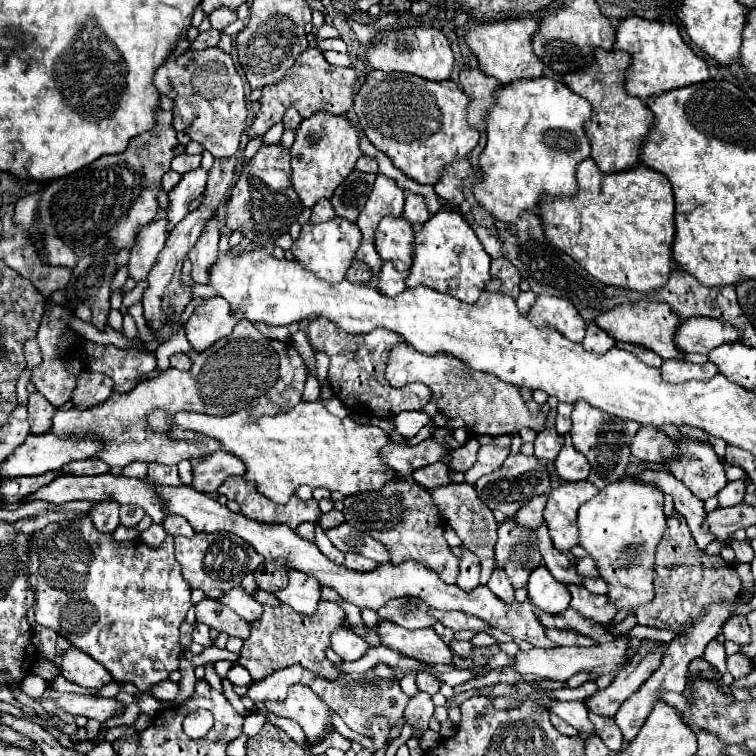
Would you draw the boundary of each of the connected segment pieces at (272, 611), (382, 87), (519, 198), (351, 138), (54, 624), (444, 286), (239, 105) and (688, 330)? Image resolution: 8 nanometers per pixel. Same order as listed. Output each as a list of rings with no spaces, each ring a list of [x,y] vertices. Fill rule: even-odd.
[[[321,601],[319,611],[313,617],[301,617],[301,613],[293,613],[291,607],[282,604],[281,607],[269,607],[265,605],[261,621],[251,623],[251,637],[245,641],[241,649],[239,663],[251,673],[253,679],[263,679],[267,673],[273,673],[277,669],[289,667],[289,665],[303,665],[305,669],[335,679],[339,671],[331,661],[325,657],[325,649],[331,645],[329,635],[333,629],[341,625],[341,619],[345,611],[331,601]],[[280,608],[281,611],[280,612]],[[284,611],[284,612],[283,612]]]
[[[369,71],[361,91],[357,93],[357,97],[353,97],[353,111],[367,139],[379,151],[389,155],[397,169],[401,169],[407,177],[415,179],[417,183],[435,185],[445,165],[463,159],[479,143],[479,133],[467,125],[467,103],[469,97],[459,87],[455,87],[451,79],[435,83],[417,75]]]
[[[553,77],[519,79],[501,85],[497,105],[485,117],[487,145],[479,155],[483,181],[471,187],[481,207],[501,221],[517,221],[523,211],[537,209],[543,193],[575,195],[575,169],[591,153],[583,129],[591,113],[589,101],[573,95],[569,87]]]
[[[319,111],[309,119],[303,119],[291,147],[291,183],[303,207],[311,209],[323,197],[331,199],[337,185],[353,171],[355,161],[361,155],[357,131],[349,123],[347,115],[333,117],[327,111]]]
[[[89,515],[79,517],[77,521],[49,523],[45,529],[37,531],[29,539],[29,583],[31,583],[31,589],[35,593],[35,603],[33,603],[35,621],[39,625],[49,627],[49,629],[57,631],[59,635],[67,637],[77,649],[85,651],[95,661],[99,661],[113,675],[115,681],[133,683],[139,691],[149,691],[159,681],[165,681],[173,669],[179,669],[179,657],[183,653],[183,649],[179,645],[179,625],[185,621],[185,615],[187,615],[189,607],[193,605],[191,603],[191,587],[181,577],[181,567],[177,565],[174,551],[174,538],[170,535],[167,535],[163,543],[161,543],[161,547],[157,547],[157,549],[147,547],[141,541],[115,541],[113,533],[101,533],[101,531],[97,531],[95,525],[93,525],[93,521],[89,521]]]
[[[439,211],[415,235],[413,267],[409,269],[405,285],[427,285],[439,293],[449,293],[463,303],[477,303],[485,283],[491,281],[489,265],[491,257],[485,253],[469,223],[457,211]]]
[[[217,47],[187,51],[177,59],[167,59],[153,77],[161,95],[173,99],[173,127],[199,141],[213,157],[233,157],[245,131],[247,103],[243,79],[237,75],[233,59]]]
[[[691,317],[685,319],[677,329],[675,341],[687,353],[709,353],[709,349],[715,349],[715,345],[741,341],[741,333],[737,333],[737,329],[725,321]]]

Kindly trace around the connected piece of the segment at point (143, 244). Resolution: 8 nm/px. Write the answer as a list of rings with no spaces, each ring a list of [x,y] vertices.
[[[159,219],[153,221],[149,225],[145,225],[145,229],[141,229],[141,233],[135,239],[135,245],[131,249],[131,257],[127,263],[129,269],[129,277],[135,281],[145,281],[151,267],[155,265],[155,259],[159,255],[159,251],[163,249],[165,241],[167,241],[167,221]]]

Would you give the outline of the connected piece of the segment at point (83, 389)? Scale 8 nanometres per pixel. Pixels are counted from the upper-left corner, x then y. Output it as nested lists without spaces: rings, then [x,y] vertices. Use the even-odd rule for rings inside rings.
[[[81,371],[77,377],[77,387],[73,391],[73,403],[77,409],[89,409],[101,401],[107,401],[113,393],[113,381],[101,373]]]

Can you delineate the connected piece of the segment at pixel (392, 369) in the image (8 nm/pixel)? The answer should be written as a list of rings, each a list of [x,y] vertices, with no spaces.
[[[397,345],[389,355],[385,377],[393,387],[405,387],[411,381],[419,381],[431,387],[433,391],[431,401],[439,405],[439,411],[445,417],[457,417],[457,415],[463,417],[465,429],[471,435],[497,437],[497,435],[509,435],[513,431],[521,431],[523,427],[537,431],[545,427],[543,413],[537,415],[535,419],[531,417],[519,387],[503,383],[501,379],[489,373],[479,373],[475,369],[469,369],[469,365],[457,361],[451,355],[425,355],[413,349],[411,345]]]

